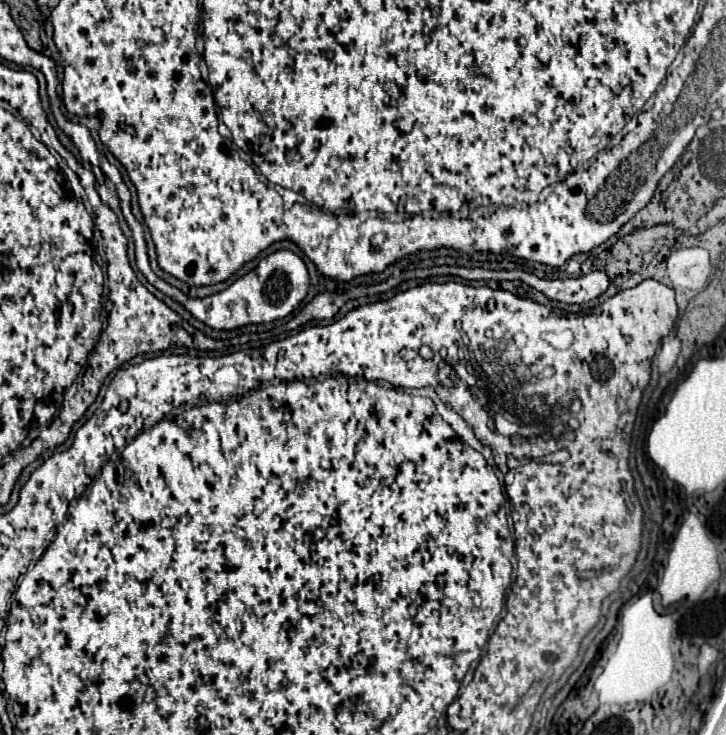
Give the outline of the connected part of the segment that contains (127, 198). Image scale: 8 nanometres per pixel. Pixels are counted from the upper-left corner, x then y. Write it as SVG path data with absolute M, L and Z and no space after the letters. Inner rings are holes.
M123 179L115 185L117 195L121 199L121 209L123 209L123 217L129 223L131 231L133 231L133 239L135 239L135 259L137 259L137 267L139 271L147 277L147 281L151 285L155 285L159 291L163 291L165 295L173 297L175 301L179 301L181 305L187 307L187 311L191 311L199 321L203 321L205 325L213 327L213 329L237 329L249 323L269 323L281 317L287 317L289 313L293 313L293 309L299 307L299 303L305 299L307 289L309 289L309 273L307 267L303 263L303 259L299 255L295 255L293 251L281 249L271 253L269 257L265 257L259 267L261 269L253 269L247 275L239 277L233 285L229 285L225 291L219 291L215 295L203 297L203 299L193 299L187 297L183 291L179 291L177 287L165 283L161 277L157 277L149 265L149 255L147 255L147 243L143 237L143 227L141 223L133 217L131 213L131 193L127 189L127 185L123 183Z

